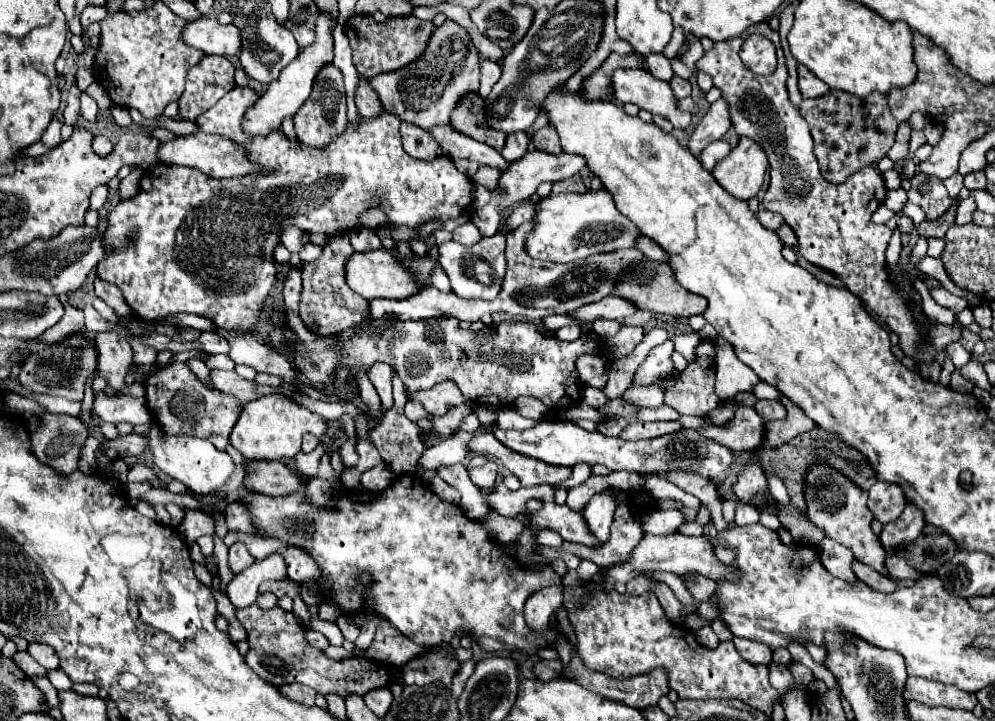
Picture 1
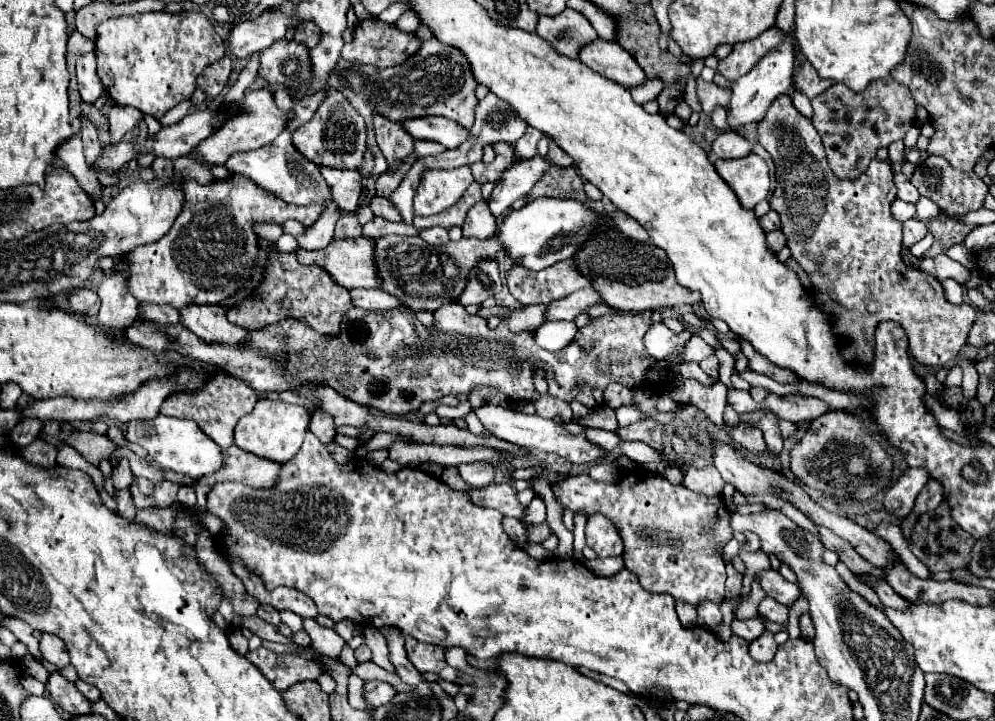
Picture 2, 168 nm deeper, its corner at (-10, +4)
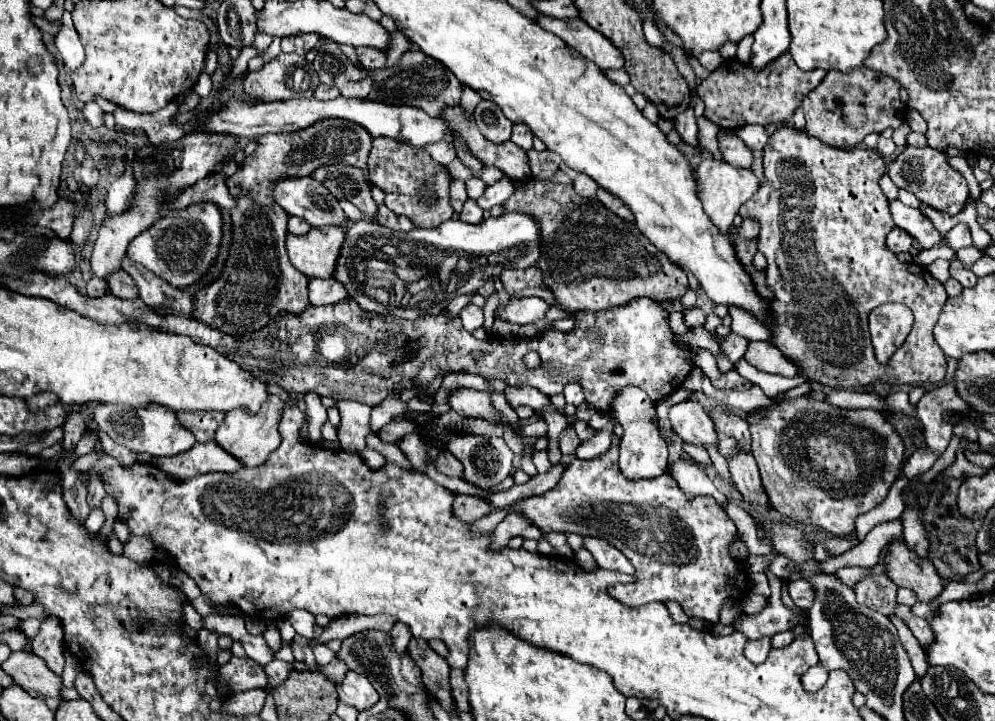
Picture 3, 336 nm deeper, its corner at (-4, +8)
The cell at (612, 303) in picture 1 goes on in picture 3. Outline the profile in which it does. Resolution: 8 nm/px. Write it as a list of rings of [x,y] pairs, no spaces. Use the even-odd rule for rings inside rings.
[[[518,298],[510,300],[506,308],[498,308],[496,316],[500,316],[506,322],[516,322],[516,324],[530,324],[544,320],[546,312],[550,310],[550,304],[542,298]]]

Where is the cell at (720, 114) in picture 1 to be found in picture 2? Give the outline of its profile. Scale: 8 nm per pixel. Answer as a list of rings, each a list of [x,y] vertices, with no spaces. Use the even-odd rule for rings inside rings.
[[[790,32],[784,34],[784,42],[776,46],[776,50],[770,50],[760,58],[760,62],[742,78],[738,78],[732,84],[732,102],[728,110],[728,124],[732,128],[736,126],[746,126],[750,122],[760,122],[764,114],[768,112],[768,106],[774,102],[776,96],[786,94],[790,88],[790,76],[794,72],[794,62],[796,62],[796,50]]]

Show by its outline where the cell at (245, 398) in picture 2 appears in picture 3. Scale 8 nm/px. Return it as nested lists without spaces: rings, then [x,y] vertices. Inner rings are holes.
[[[180,412],[178,420],[186,426],[198,442],[210,442],[216,434],[216,428],[226,418],[226,412]]]

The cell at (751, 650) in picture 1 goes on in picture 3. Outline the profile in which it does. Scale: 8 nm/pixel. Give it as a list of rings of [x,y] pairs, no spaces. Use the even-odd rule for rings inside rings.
[[[758,638],[758,640],[748,640],[746,642],[746,648],[744,648],[744,654],[750,662],[754,664],[762,664],[766,658],[768,658],[768,652],[770,652],[770,638]]]

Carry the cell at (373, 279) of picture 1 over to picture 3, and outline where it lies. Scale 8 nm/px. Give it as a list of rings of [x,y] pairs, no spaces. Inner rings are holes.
[[[340,226],[312,228],[306,236],[286,238],[290,262],[308,278],[334,278],[346,232]]]

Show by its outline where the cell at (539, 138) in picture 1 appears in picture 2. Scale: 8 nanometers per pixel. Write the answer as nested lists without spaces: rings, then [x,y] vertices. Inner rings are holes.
[[[550,140],[550,150],[548,150],[548,154],[544,156],[548,162],[552,162],[554,166],[572,166],[574,162],[572,162],[572,158],[564,152],[564,150],[560,150],[558,146],[556,146],[556,142],[554,140]]]

